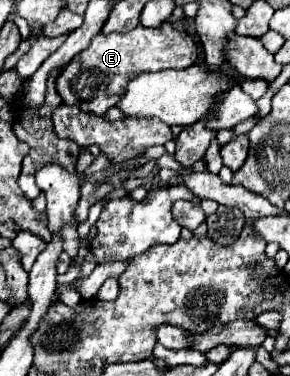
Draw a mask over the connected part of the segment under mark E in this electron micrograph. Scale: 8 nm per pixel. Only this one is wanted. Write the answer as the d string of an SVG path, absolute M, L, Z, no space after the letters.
M169 22L157 28L135 26L129 32L113 32L113 34L97 34L91 46L77 54L69 66L57 78L57 92L69 106L79 106L81 110L95 112L97 116L105 114L111 106L117 104L121 92L127 82L143 72L159 72L167 68L183 70L189 68L197 60L197 48L189 34L177 32Z

